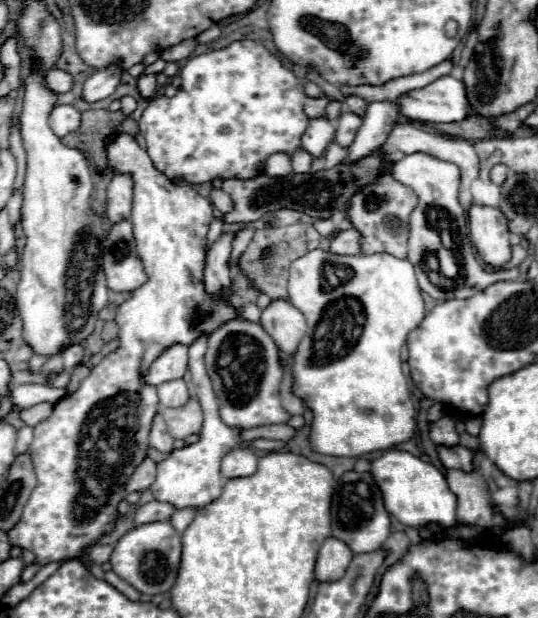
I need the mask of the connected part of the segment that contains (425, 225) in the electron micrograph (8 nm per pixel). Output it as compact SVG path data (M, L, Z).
M411 153L393 161L389 171L399 183L411 187L419 197L419 203L415 211L411 213L411 223L409 223L409 229L411 229L409 231L409 261L415 265L417 283L421 291L427 291L431 297L435 295L435 285L431 283L431 279L421 267L425 255L429 253L433 253L439 259L439 273L447 279L445 285L441 287L445 291L445 299L467 299L483 291L487 285L495 281L515 279L519 275L517 269L495 271L487 267L487 263L479 257L475 245L471 243L467 235L467 213L457 201L457 191L459 191L457 165L449 161L441 161L437 157L429 157L425 153Z

